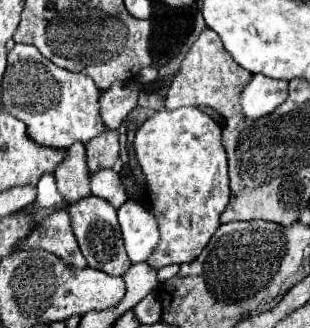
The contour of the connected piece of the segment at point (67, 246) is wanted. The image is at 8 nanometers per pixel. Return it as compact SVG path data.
M57 209L51 215L43 217L27 235L27 239L17 245L17 249L43 249L61 257L61 261L65 261L69 267L87 267L87 261L81 255L77 239L73 235L67 209Z

